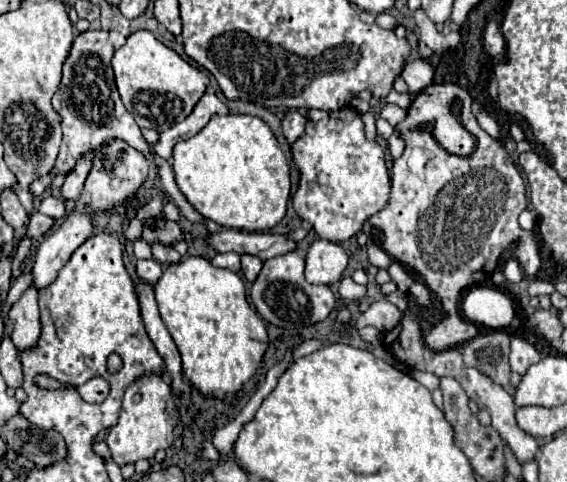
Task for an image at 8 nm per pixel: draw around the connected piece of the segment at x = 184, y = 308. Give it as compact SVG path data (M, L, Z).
M186 257L166 267L154 293L160 317L182 355L186 379L206 397L234 401L268 349L266 325L250 309L240 275L212 267L204 257Z

